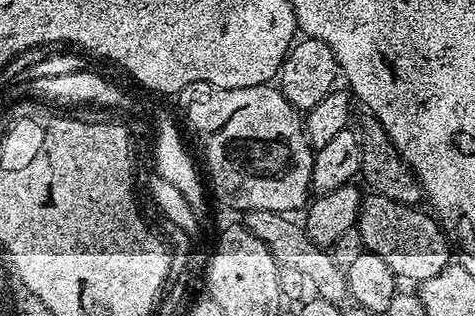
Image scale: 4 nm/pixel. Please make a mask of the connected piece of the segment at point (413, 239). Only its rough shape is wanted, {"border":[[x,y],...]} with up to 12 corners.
{"border":[[370,193],[365,250],[399,280],[431,279],[451,244],[425,210]]}

